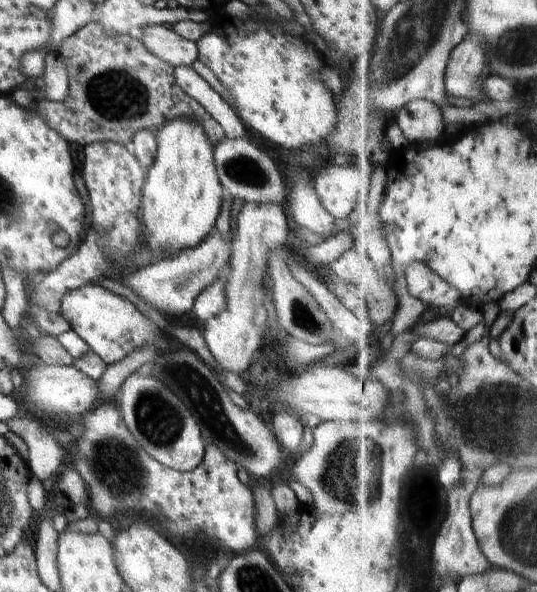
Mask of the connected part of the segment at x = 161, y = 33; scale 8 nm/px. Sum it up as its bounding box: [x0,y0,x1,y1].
[131,24,199,67]

